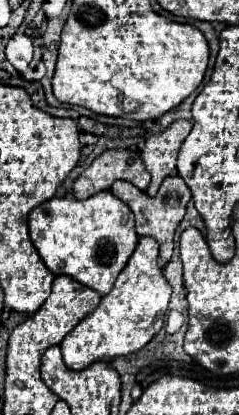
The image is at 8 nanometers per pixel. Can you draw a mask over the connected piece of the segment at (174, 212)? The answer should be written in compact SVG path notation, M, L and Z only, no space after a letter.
M169 175L161 187L159 187L159 193L155 197L149 197L145 191L139 191L135 185L131 185L129 181L115 181L111 185L111 193L115 197L121 197L123 203L129 205L129 209L133 211L135 215L135 231L139 237L145 237L145 235L151 235L159 241L161 245L161 253L159 257L169 263L171 259L171 253L173 253L173 235L175 235L175 229L177 225L181 223L183 215L185 215L185 209L187 209L187 203L191 201L191 193L189 193L189 187L185 185L185 181L179 177L179 175Z

